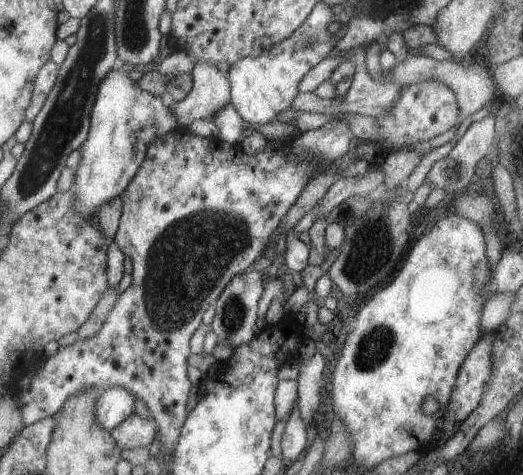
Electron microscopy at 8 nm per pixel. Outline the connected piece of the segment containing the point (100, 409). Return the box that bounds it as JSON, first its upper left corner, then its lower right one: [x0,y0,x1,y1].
[95,386,136,432]

